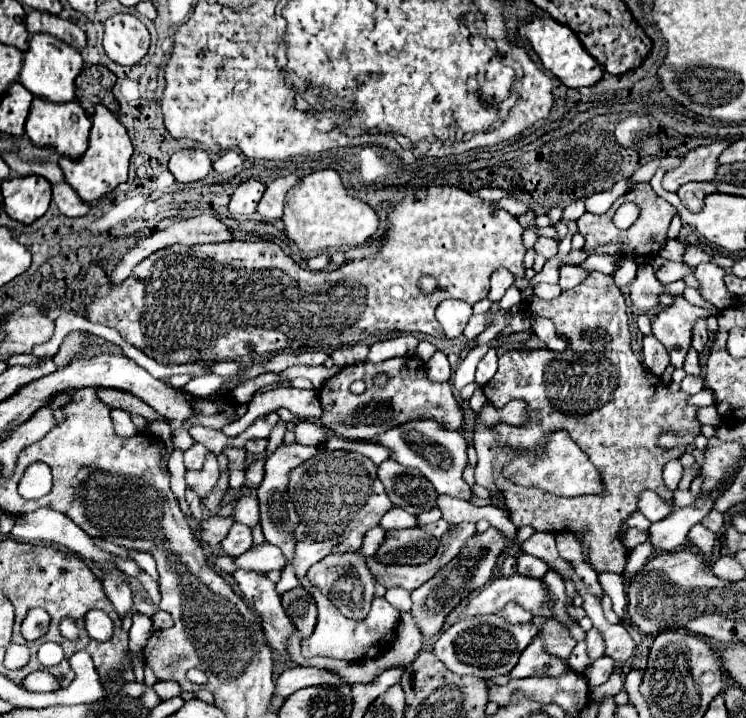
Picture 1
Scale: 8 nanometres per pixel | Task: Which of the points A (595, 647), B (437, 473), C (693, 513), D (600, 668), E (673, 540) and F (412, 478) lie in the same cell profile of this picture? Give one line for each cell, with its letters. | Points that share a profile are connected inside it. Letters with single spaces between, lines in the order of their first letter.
A
B
C E
D
F

